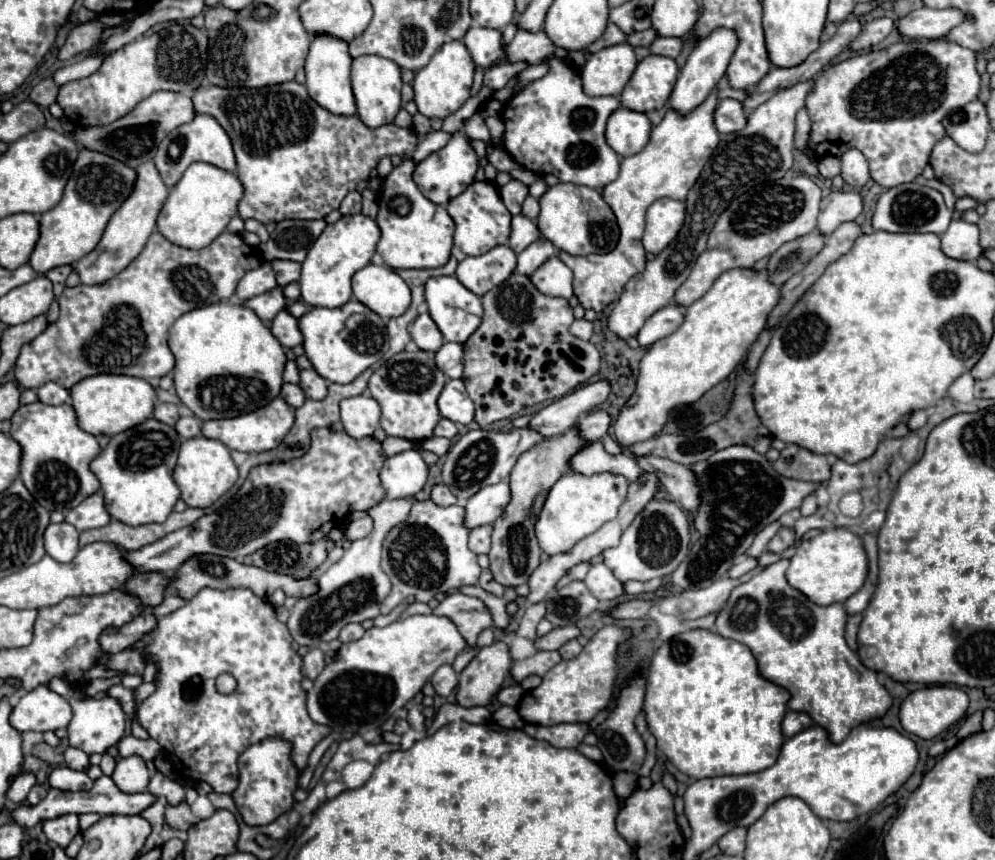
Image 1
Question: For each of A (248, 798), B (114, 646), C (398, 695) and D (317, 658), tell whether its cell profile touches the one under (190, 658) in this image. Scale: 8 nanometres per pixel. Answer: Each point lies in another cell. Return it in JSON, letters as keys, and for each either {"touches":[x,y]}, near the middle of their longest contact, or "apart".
{"A":{"touches":[261,741]},"B":{"touches":[146,633]},"C":{"touches":[313,719]},"D":{"touches":[302,666]}}

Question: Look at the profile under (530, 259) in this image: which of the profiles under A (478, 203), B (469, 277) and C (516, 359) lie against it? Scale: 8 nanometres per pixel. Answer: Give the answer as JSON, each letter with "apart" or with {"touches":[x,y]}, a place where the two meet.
{"A":"apart","B":{"touches":[516,263]},"C":{"touches":[521,273]}}

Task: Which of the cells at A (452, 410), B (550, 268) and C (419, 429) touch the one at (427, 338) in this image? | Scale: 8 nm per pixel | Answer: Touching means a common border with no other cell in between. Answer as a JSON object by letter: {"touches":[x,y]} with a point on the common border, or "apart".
{"A":"apart","B":"apart","C":{"touches":[424,350]}}

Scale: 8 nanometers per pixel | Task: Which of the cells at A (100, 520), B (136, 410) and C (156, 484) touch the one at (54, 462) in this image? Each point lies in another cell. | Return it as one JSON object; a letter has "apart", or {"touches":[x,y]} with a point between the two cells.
{"A":{"touches":[81,501]},"B":{"touches":[78,424]},"C":{"touches":[94,473]}}

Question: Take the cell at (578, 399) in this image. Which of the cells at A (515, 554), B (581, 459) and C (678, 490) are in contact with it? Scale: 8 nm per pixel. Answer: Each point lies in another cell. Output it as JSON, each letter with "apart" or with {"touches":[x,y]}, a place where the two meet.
{"A":{"touches":[562,433]},"B":"apart","C":"apart"}

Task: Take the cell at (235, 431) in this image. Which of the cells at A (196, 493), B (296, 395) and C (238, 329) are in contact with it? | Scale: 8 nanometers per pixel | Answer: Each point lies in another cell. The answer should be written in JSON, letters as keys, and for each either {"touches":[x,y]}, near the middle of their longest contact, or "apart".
{"A":{"touches":[219,441]},"B":{"touches":[286,401]},"C":{"touches":[243,413]}}

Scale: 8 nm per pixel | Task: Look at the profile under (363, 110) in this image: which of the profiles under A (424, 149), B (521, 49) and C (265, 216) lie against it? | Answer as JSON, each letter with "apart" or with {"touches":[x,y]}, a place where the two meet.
{"A":"apart","B":"apart","C":{"touches":[371,127]}}

